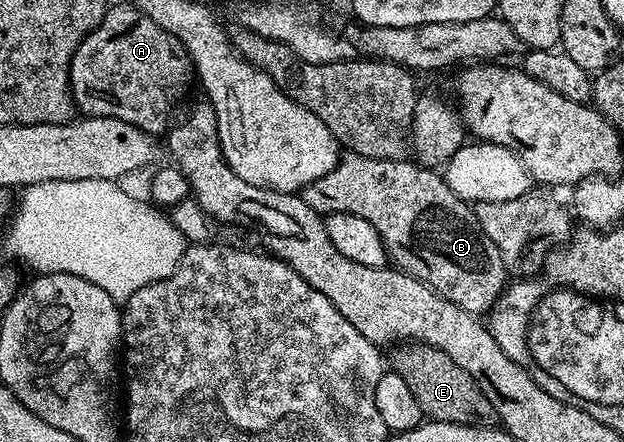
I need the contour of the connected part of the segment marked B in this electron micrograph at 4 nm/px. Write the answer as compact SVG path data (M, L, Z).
M347 152L339 156L338 165L332 167L332 171L316 179L316 183L307 185L300 195L304 203L308 203L308 207L312 207L312 211L319 215L351 213L360 215L360 219L368 219L368 223L376 227L386 248L389 264L393 268L420 279L420 283L432 287L434 293L456 303L456 307L464 311L475 315L489 314L494 301L508 285L506 260L500 255L496 243L492 243L492 239L488 239L488 235L480 227L473 208L467 202L461 201L456 191L452 191L452 187L448 187L445 176L433 168L406 160L385 161Z

